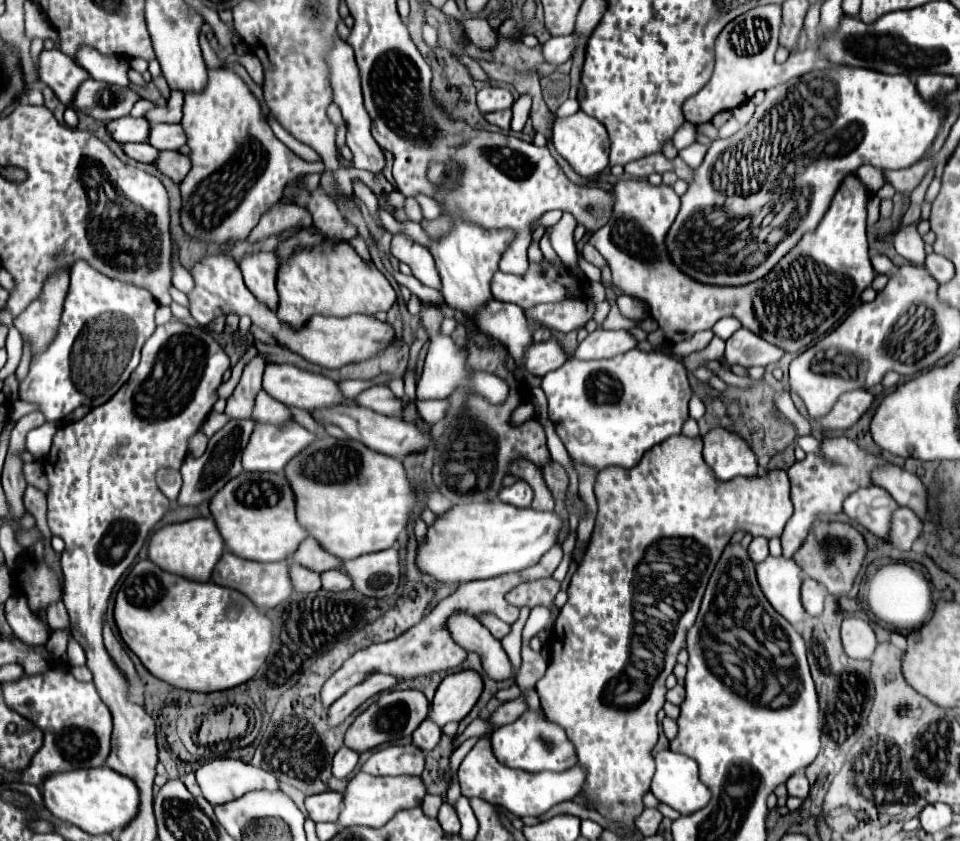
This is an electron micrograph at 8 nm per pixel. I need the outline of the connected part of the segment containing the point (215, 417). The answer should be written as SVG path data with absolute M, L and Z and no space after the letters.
M211 411L209 417L205 419L201 431L203 431L207 437L211 437L211 435L217 433L227 421L229 421L229 415L225 415L225 413L217 413L217 411Z

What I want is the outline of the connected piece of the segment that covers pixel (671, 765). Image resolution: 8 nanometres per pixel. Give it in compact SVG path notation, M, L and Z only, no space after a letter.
M661 751L657 753L655 757L655 763L657 763L657 771L655 771L655 777L653 777L653 783L651 783L651 791L653 795L661 801L661 803L667 803L669 807L673 807L675 811L679 811L681 815L689 815L689 813L695 813L699 809L703 809L709 799L711 799L711 791L707 785L703 785L699 781L699 771L697 771L697 763L687 757L687 755L681 755L681 753L673 753L673 751Z

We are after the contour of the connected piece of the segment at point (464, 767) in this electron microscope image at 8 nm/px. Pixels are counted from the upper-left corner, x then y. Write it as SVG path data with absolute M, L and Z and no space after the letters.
M481 739L477 743L477 747L473 747L467 753L457 775L459 775L461 793L465 797L479 797L479 799L485 799L493 805L501 805L507 811L515 813L517 817L525 817L525 815L537 817L537 815L545 813L547 809L551 809L553 805L573 799L581 791L581 787L587 779L587 769L585 767L573 767L573 769L567 769L561 773L513 771L513 769L507 769L505 765L501 765L491 751L491 743L487 739Z

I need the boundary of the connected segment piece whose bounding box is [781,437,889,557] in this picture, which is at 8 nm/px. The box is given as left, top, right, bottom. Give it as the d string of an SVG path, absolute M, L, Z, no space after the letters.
M833 437L823 439L819 445L819 453L807 453L803 461L795 461L787 473L791 479L791 499L795 505L793 517L787 521L785 531L781 533L783 555L791 557L801 543L805 541L811 525L817 521L819 515L837 515L843 511L843 501L861 487L871 487L871 471L875 467L889 465L887 459L881 455L873 455L859 447L849 437Z

